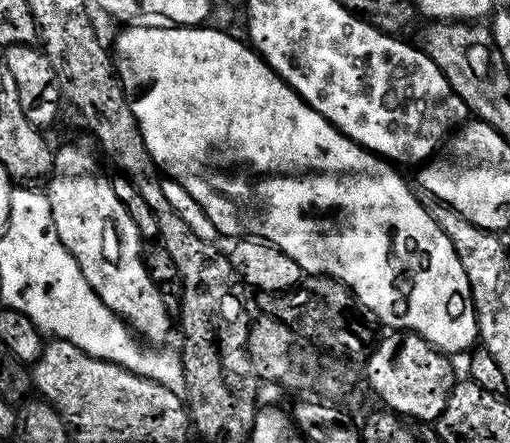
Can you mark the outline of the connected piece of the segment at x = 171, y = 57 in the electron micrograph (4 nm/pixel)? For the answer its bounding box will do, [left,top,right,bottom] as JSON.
[114,26,480,354]

